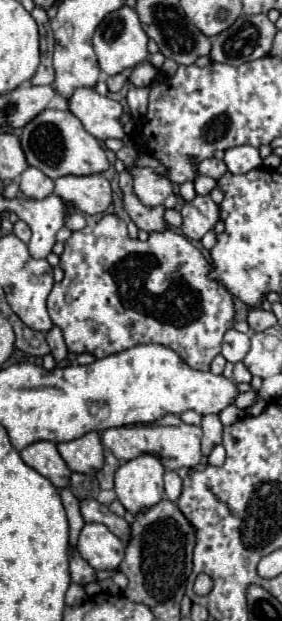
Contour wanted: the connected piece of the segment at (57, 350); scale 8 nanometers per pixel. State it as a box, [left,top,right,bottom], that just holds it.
[47,326,69,362]

